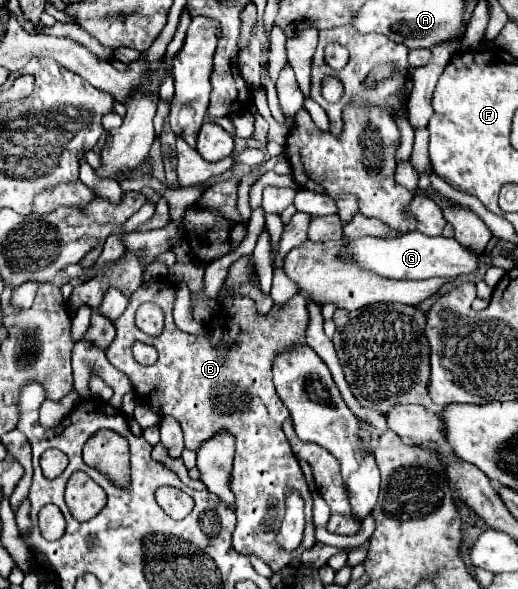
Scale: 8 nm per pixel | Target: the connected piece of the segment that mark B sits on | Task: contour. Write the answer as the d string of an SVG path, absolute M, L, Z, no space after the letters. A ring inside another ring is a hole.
M154 279L154 281L144 281L136 293L130 297L130 303L126 307L126 311L122 313L120 319L116 319L116 339L112 341L112 345L106 351L108 361L122 373L126 373L136 389L138 401L142 399L144 405L148 405L156 415L158 421L156 425L162 423L162 419L166 415L174 417L182 431L184 431L184 443L192 443L192 429L216 429L216 433L230 433L236 441L236 455L234 455L234 471L232 471L232 493L236 495L236 529L232 533L232 543L236 547L236 551L240 551L242 555L256 555L260 557L274 573L280 571L282 567L286 567L294 557L298 557L300 553L304 553L306 549L310 549L314 545L314 523L312 523L312 497L308 491L308 485L304 481L302 469L298 465L298 459L294 457L286 435L282 431L282 423L284 419L290 415L286 405L280 403L280 397L274 389L272 383L272 361L278 355L280 349L290 349L296 343L304 343L306 337L306 327L308 327L308 309L306 309L306 299L304 295L296 293L292 299L288 299L284 305L280 307L272 307L270 313L266 315L258 315L254 301L250 297L244 295L232 295L228 291L228 301L230 301L230 309L222 311L220 315L212 317L212 321L208 323L208 327L204 329L202 335L188 335L182 333L172 319L172 309L174 309L174 283L170 283L168 279ZM152 301L156 305L160 305L164 309L166 315L166 325L162 335L158 337L148 337L146 333L142 333L136 325L134 325L134 313L136 309L146 303ZM136 341L144 341L150 343L152 347L158 349L160 357L158 363L152 367L144 367L138 365L132 357L132 345ZM286 491L298 491L300 497L304 499L304 513L306 513L306 527L304 527L304 537L302 537L302 545L294 551L286 551L278 545L276 535L278 529L282 525L282 517L284 517L284 509L286 509Z

